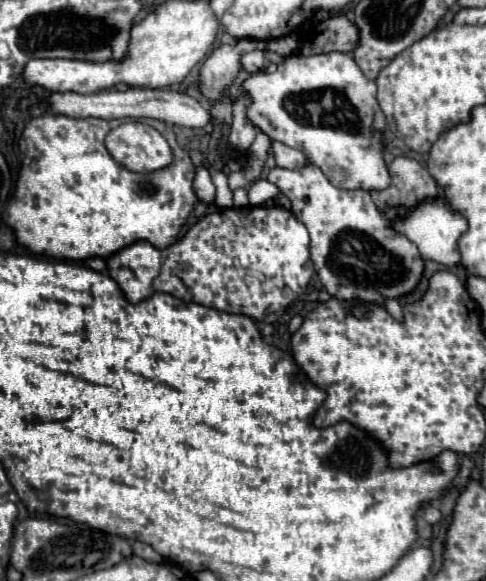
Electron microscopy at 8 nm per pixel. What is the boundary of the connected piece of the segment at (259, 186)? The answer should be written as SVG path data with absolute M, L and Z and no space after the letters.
M259 178L259 180L253 182L253 186L249 188L249 204L251 204L251 206L263 206L263 204L267 204L267 202L271 202L271 200L277 200L279 194L281 194L281 190L279 190L275 184L271 184L271 182L265 180L265 178Z

